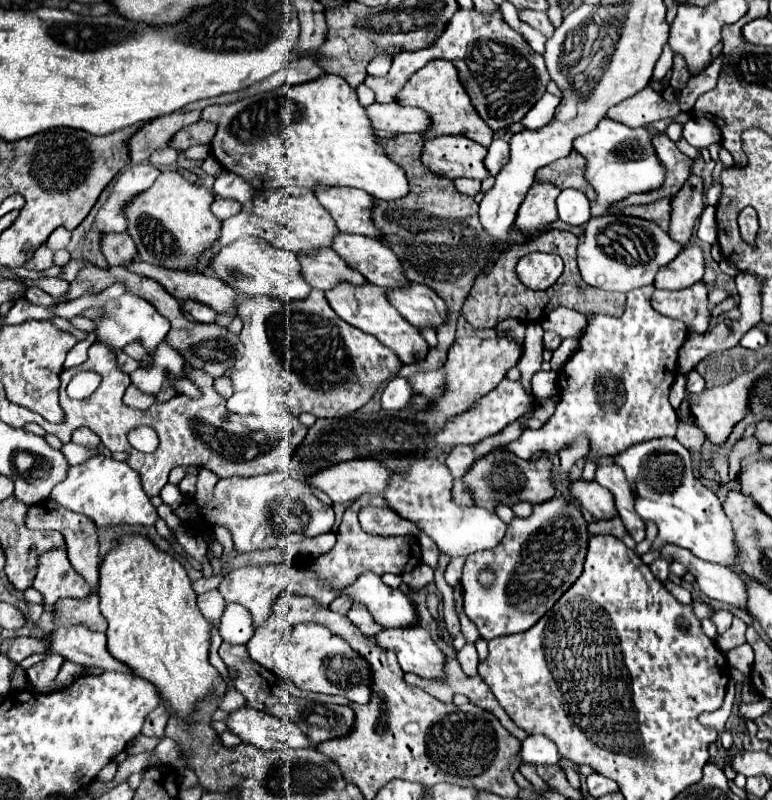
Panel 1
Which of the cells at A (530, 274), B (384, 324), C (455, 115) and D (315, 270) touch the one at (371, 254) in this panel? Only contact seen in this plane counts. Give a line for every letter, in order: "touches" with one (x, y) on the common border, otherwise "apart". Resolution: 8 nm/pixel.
A: apart
B: touches (378, 285)
C: apart
D: touches (349, 265)

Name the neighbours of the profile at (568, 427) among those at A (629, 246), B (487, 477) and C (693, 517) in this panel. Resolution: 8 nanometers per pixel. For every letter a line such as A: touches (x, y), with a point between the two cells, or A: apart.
A: touches (639, 287)
B: touches (512, 453)
C: touches (643, 441)

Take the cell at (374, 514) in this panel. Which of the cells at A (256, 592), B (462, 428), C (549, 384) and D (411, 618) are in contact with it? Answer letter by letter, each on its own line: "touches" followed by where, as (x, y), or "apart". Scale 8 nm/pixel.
A: touches (376, 534)
B: apart
C: apart
D: apart

